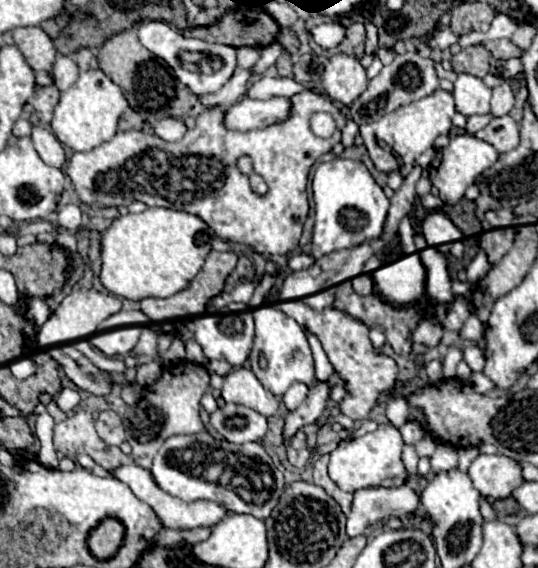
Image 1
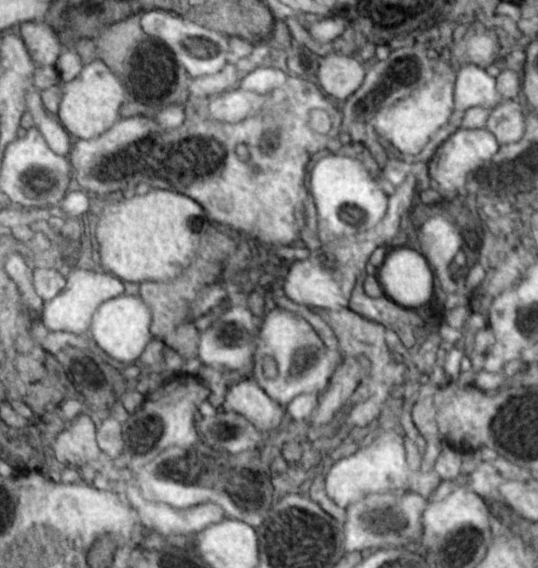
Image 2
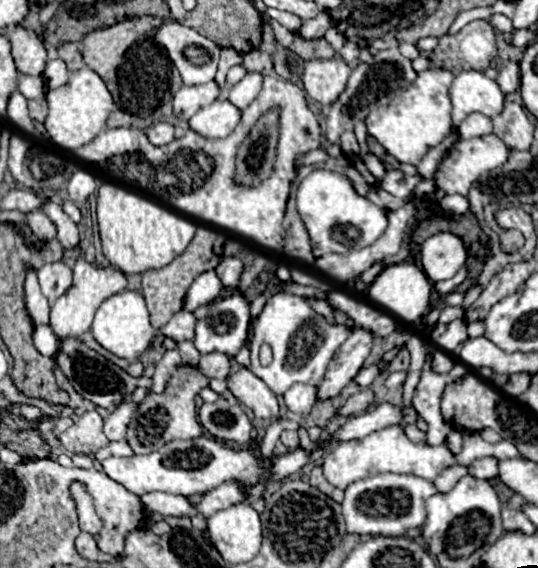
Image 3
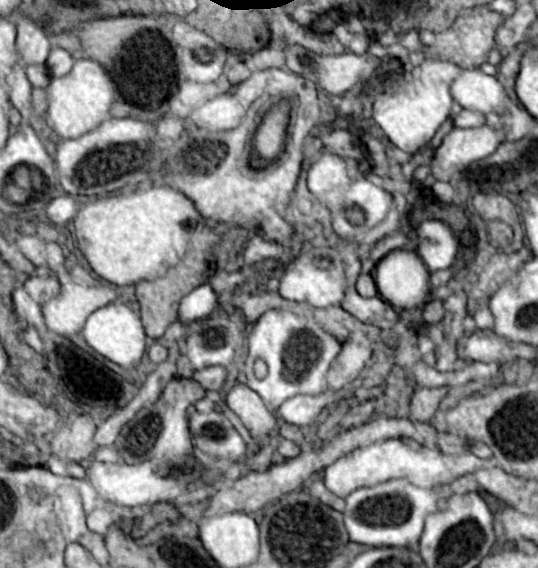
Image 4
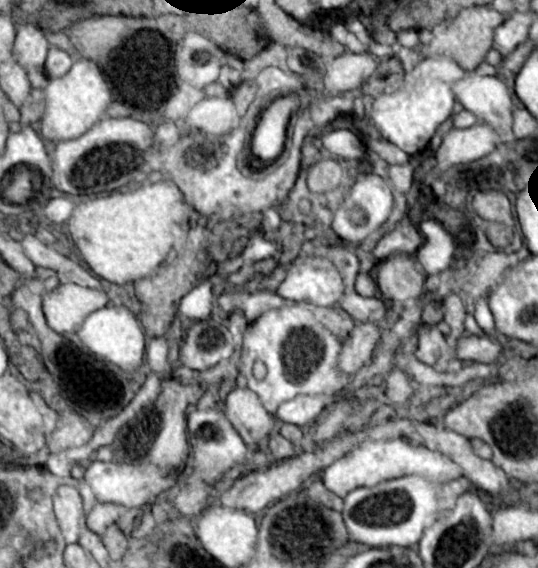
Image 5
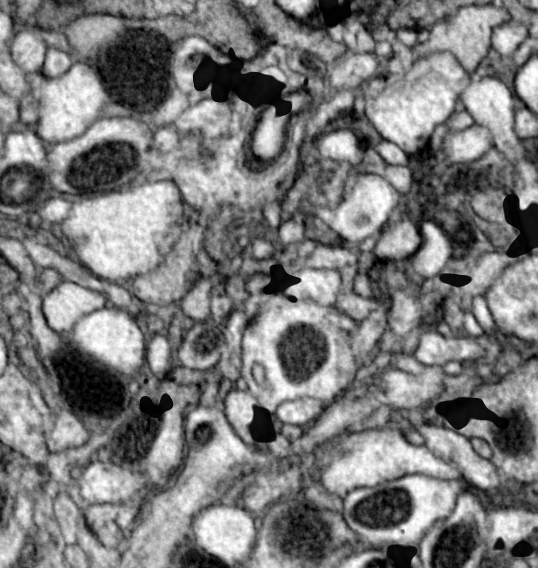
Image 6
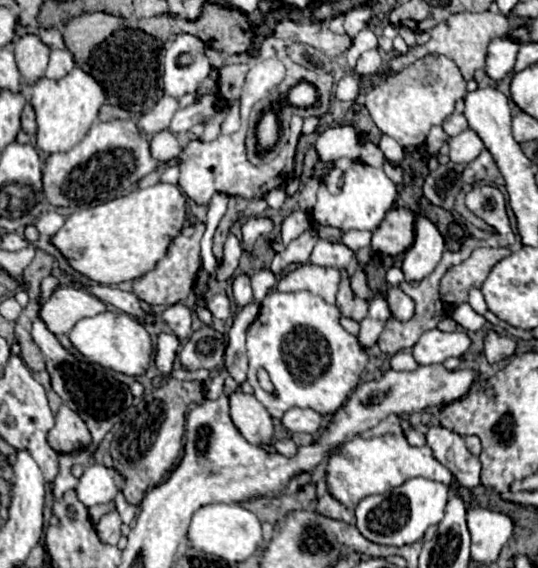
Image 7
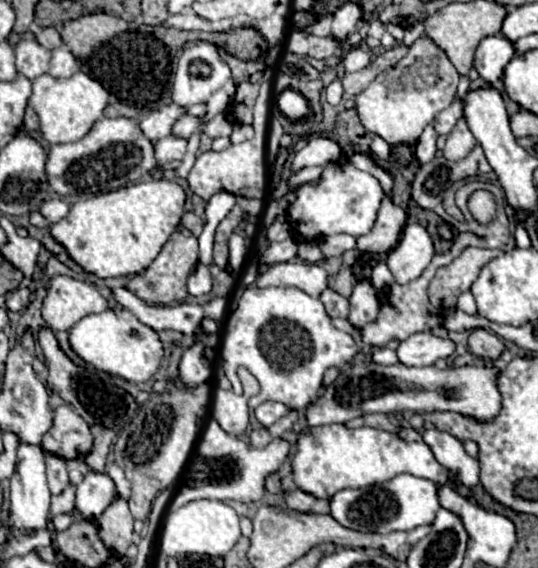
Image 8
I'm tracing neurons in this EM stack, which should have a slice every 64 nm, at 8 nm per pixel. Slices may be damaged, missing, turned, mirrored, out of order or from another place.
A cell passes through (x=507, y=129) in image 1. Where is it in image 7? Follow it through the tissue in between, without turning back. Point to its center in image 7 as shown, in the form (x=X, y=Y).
(x=525, y=129)

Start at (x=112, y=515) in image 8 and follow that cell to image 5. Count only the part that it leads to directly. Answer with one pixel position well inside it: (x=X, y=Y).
(x=115, y=541)

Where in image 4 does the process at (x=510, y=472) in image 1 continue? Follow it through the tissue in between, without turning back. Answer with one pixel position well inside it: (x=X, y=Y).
(x=391, y=515)

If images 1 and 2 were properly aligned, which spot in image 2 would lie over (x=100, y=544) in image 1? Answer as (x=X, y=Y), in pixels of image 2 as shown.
(x=97, y=558)

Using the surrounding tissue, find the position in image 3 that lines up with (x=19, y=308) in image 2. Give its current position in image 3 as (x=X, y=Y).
(x=25, y=312)

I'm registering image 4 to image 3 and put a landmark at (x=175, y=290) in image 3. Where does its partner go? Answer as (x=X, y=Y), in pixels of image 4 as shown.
(x=172, y=303)

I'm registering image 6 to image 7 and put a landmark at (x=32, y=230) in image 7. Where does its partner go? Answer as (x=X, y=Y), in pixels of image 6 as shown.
(x=34, y=216)

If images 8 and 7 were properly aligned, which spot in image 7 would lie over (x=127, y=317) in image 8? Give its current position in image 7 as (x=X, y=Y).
(x=122, y=317)

